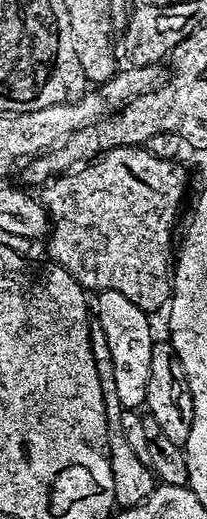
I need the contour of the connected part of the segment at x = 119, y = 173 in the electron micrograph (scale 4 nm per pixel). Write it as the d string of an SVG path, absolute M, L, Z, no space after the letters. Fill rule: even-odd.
M148 147L116 148L104 153L100 158L78 167L76 170L66 172L46 183L43 191L43 203L51 215L51 231L47 236L49 242L48 259L60 268L66 268L86 290L106 292L107 290L119 290L119 294L127 294L135 306L143 311L153 314L156 308L164 309L170 303L173 295L173 277L175 275L175 244L173 248L173 223L177 220L177 211L181 208L181 199L185 196L185 168L176 164L173 160L164 160L153 152L148 152Z

